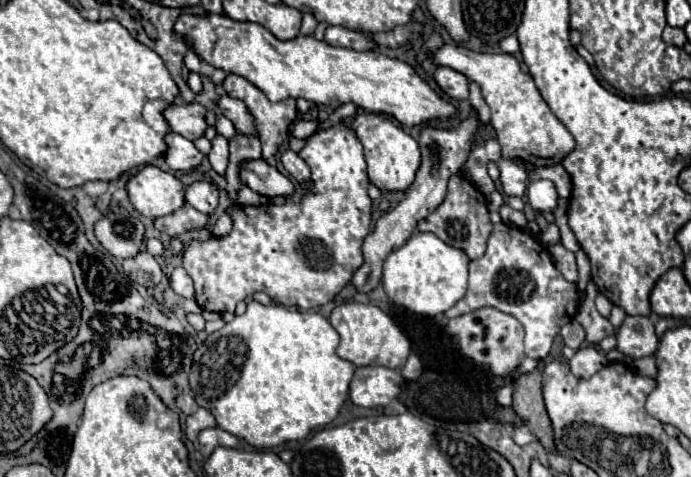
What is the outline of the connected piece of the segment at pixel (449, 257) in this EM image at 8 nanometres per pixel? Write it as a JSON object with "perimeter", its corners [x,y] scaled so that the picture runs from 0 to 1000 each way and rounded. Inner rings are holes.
{"perimeter":[[[601,488],[592,505],[569,526],[554,556],[554,602],[560,623],[606,660],[630,665],[644,656],[673,618],[679,539],[661,518],[650,518],[627,488]]]}

